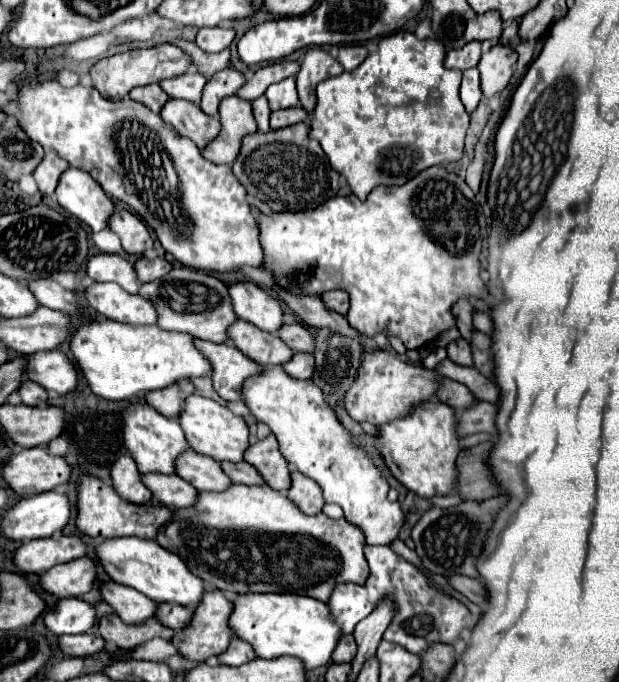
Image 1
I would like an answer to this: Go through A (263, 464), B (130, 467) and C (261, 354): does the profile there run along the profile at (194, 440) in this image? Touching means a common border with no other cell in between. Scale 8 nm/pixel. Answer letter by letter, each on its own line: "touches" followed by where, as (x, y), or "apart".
A: touches (246, 450)
B: apart
C: apart

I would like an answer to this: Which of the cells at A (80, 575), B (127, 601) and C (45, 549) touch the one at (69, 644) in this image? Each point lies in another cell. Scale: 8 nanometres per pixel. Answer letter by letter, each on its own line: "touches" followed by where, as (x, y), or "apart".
A: apart
B: apart
C: apart

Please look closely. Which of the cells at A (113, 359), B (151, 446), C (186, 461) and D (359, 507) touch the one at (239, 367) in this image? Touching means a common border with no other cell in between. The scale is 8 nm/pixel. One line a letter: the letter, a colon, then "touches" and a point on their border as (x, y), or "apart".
A: touches (204, 355)
B: apart
C: apart
D: touches (246, 380)

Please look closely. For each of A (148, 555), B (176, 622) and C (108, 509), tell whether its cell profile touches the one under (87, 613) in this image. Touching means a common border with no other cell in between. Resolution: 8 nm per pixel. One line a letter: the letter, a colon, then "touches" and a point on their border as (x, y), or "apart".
A: apart
B: apart
C: apart

